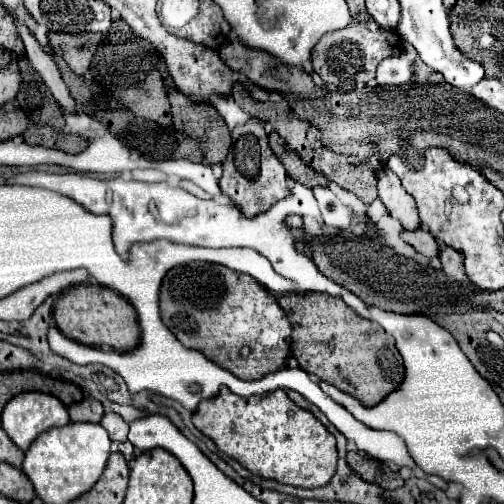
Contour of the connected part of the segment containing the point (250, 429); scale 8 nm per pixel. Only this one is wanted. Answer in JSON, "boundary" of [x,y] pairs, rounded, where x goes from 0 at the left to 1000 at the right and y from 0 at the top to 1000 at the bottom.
{"boundary":[[[437,770],[425,790],[393,802],[381,821],[381,841],[421,869],[444,901],[460,905],[488,933],[520,948],[599,968],[631,968],[647,964],[667,937],[671,897],[663,865],[611,813],[591,810],[571,794],[563,774],[480,790],[460,782],[452,770]]]}

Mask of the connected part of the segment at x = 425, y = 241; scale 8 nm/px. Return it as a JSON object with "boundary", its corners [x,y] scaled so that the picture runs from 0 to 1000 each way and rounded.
{"boundary":[[[829,452],[829,456],[798,456],[798,472],[825,496],[833,500],[837,508],[845,512],[857,512],[857,508],[869,508],[869,484],[865,476],[857,472],[857,464],[849,464],[845,452]]]}

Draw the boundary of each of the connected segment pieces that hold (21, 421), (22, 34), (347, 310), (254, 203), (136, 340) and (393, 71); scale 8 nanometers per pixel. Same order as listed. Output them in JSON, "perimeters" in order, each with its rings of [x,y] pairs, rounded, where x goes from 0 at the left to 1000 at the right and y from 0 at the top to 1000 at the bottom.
{"perimeters":[[[[48,778],[24,790],[4,817],[4,849],[48,897],[83,857],[135,837],[131,806],[111,786],[87,778]]],[[[32,40],[32,56],[36,56],[36,75],[44,79],[48,87],[48,107],[60,123],[60,131],[79,147],[83,163],[99,175],[107,198],[131,218],[131,222],[151,222],[151,202],[147,194],[139,190],[127,159],[119,155],[119,139],[111,135],[103,111],[87,99],[87,91],[75,87],[75,79],[67,75],[67,67],[48,52],[48,48],[36,48]]],[[[571,583],[552,595],[579,639],[579,706],[595,730],[671,774],[702,786],[718,806],[746,806],[802,754],[798,706],[754,643],[710,627],[679,591],[655,583]]],[[[492,238],[480,250],[468,250],[460,258],[460,313],[452,306],[448,321],[440,325],[444,333],[444,349],[437,357],[437,373],[448,389],[456,389],[464,401],[472,401],[476,417],[492,429],[508,429],[528,421],[540,405],[548,405],[552,397],[560,397],[571,377],[567,377],[567,361],[571,361],[571,345],[563,337],[563,329],[556,329],[556,317],[540,306],[536,290],[532,290],[532,266],[524,258],[524,242],[520,238]]],[[[159,563],[127,579],[107,607],[107,635],[127,667],[175,687],[214,687],[234,698],[254,698],[278,683],[278,647],[266,607],[234,579],[198,563]]],[[[806,87],[794,111],[786,115],[766,115],[754,123],[746,139],[746,163],[754,171],[798,171],[810,167],[813,155],[821,151],[821,123],[825,123],[825,99]]]]}

